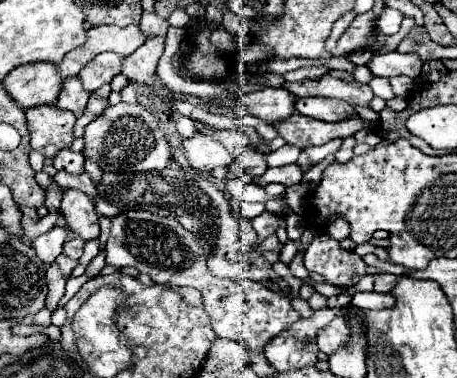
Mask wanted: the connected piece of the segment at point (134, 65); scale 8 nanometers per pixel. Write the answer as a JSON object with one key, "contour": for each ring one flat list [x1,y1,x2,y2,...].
{"contour":[[165,37,148,38,143,47,139,47,133,55,123,59,123,71,121,73,125,77,129,77,131,81,147,83,151,87,165,89,165,85,161,85,155,77,155,67,163,55,164,47]]}

